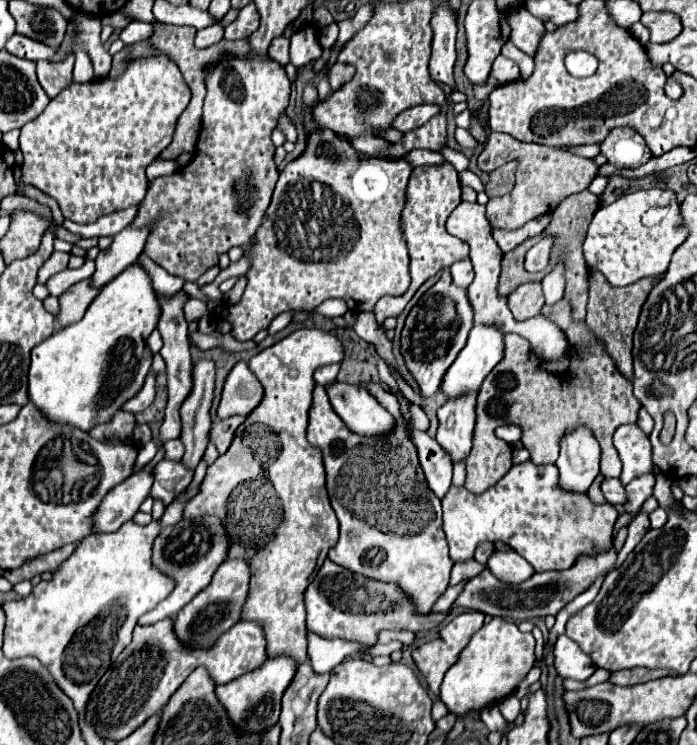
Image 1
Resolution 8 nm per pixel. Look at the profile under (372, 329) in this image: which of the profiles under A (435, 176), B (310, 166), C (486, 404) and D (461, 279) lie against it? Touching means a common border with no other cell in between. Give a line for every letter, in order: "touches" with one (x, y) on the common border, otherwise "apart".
A: touches (375, 317)
B: touches (364, 311)
C: apart
D: apart

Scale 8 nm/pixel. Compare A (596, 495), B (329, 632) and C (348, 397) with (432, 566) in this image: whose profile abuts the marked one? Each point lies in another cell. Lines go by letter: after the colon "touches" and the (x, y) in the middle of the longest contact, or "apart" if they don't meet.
A: apart
B: touches (380, 582)
C: touches (350, 428)

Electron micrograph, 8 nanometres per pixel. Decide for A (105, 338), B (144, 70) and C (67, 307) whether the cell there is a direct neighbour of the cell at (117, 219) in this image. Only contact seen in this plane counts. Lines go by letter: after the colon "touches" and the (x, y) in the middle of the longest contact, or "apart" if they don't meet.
A: apart
B: touches (99, 217)
C: apart

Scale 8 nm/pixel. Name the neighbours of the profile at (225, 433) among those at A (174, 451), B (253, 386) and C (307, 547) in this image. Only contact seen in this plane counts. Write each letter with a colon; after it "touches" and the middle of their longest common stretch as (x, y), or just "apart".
A: apart
B: touches (232, 415)
C: touches (232, 437)

